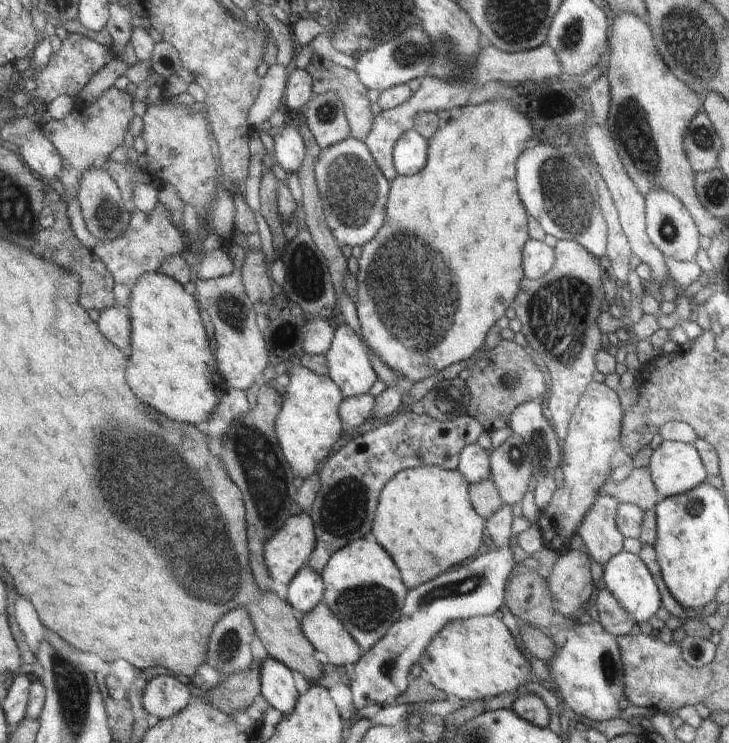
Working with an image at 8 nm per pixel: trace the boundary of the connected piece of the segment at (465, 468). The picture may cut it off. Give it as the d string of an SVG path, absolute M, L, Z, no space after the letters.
M472 443L461 450L458 470L465 475L465 479L471 483L490 479L493 467L490 466L490 453L486 446Z

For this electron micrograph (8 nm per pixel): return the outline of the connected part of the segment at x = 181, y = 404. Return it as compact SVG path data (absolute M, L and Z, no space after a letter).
M152 271L133 288L128 311L133 326L130 386L156 410L174 421L202 424L216 412L224 394L224 380L216 368L194 296L164 271Z

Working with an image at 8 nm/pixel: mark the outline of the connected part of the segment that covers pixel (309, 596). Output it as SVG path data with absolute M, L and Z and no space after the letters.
M306 565L288 584L286 600L299 615L312 610L323 600L323 578L312 567Z

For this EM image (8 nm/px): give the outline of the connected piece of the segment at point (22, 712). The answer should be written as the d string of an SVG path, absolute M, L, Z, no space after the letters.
M23 672L16 677L8 696L1 702L5 708L10 726L18 726L28 718L29 702L34 681Z

